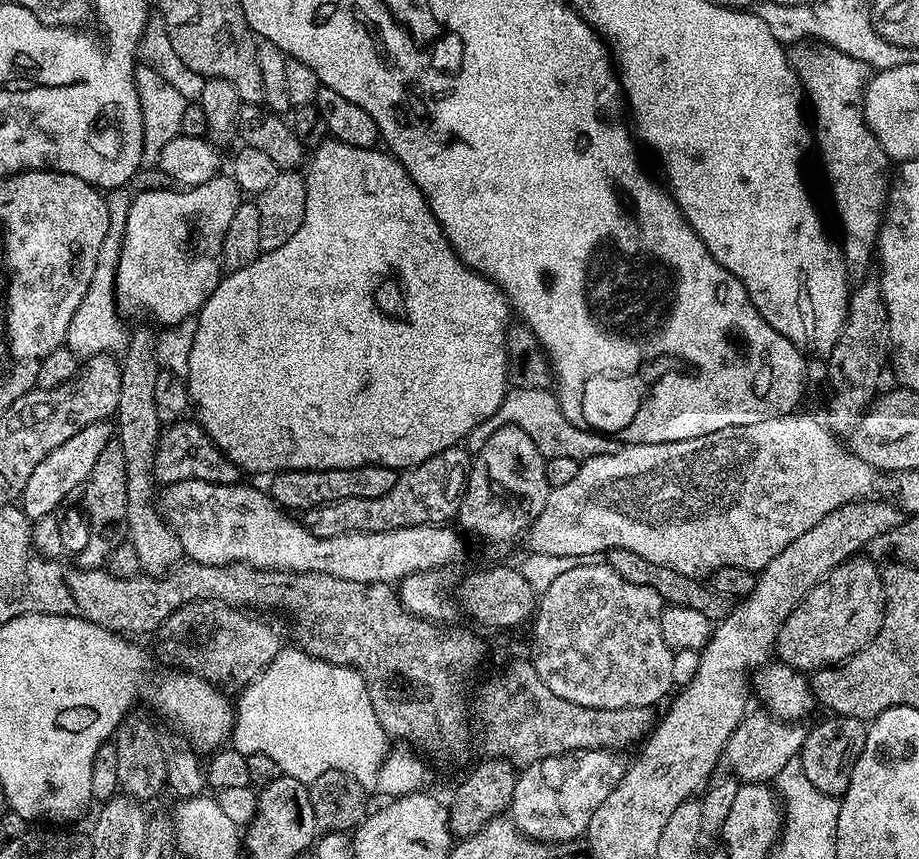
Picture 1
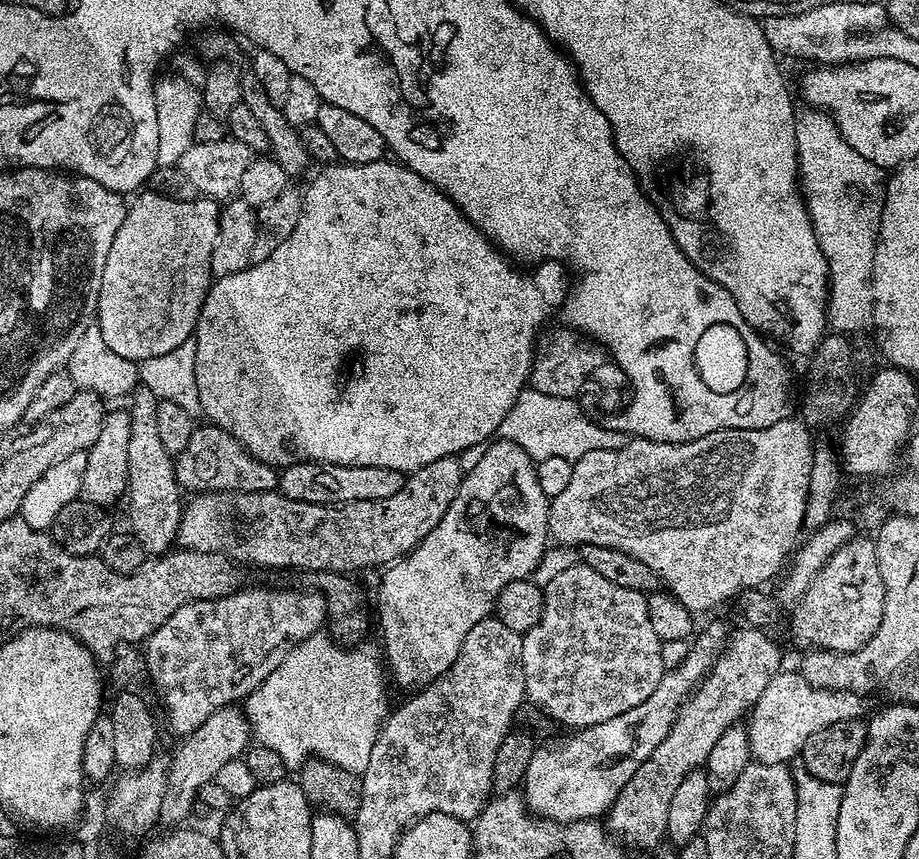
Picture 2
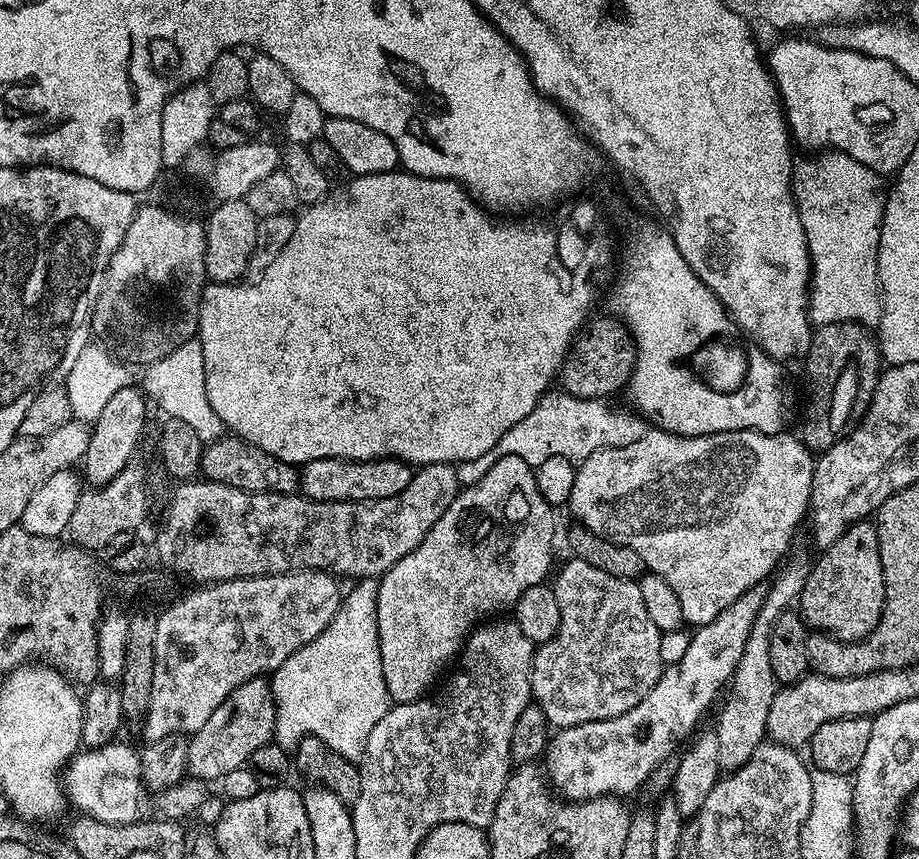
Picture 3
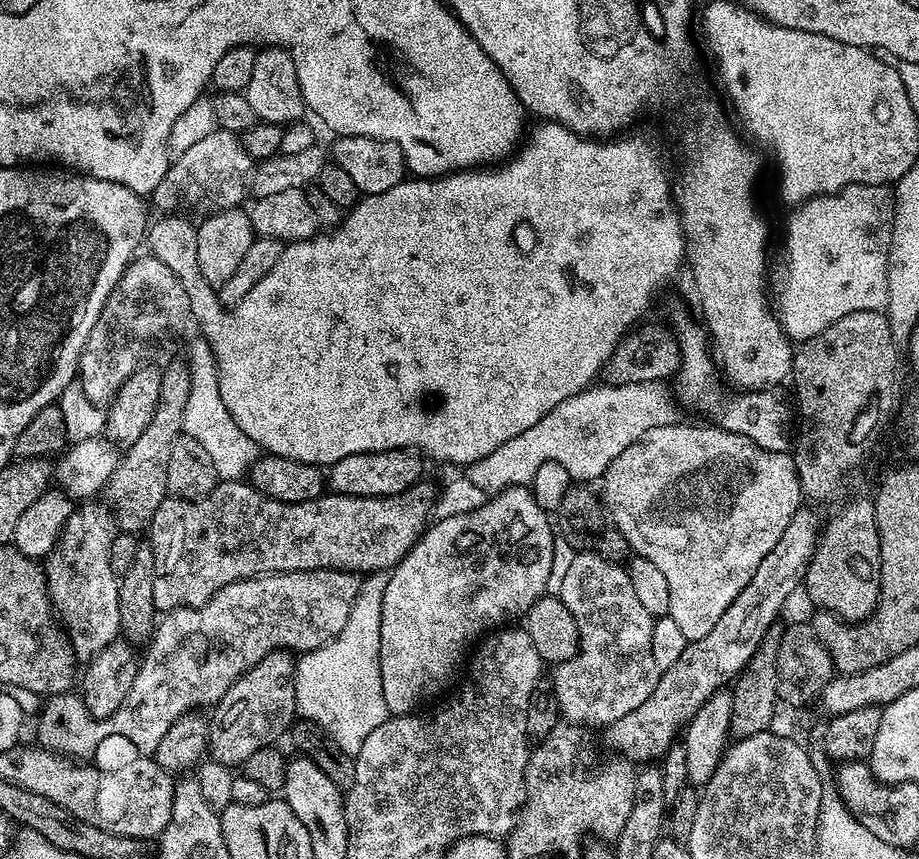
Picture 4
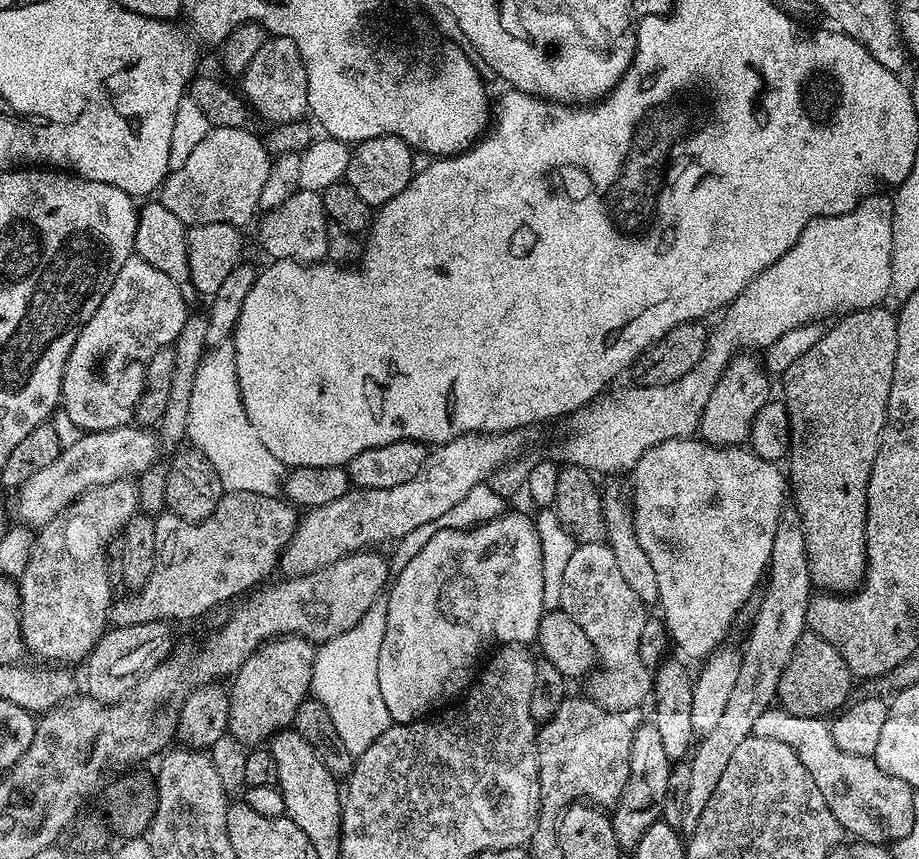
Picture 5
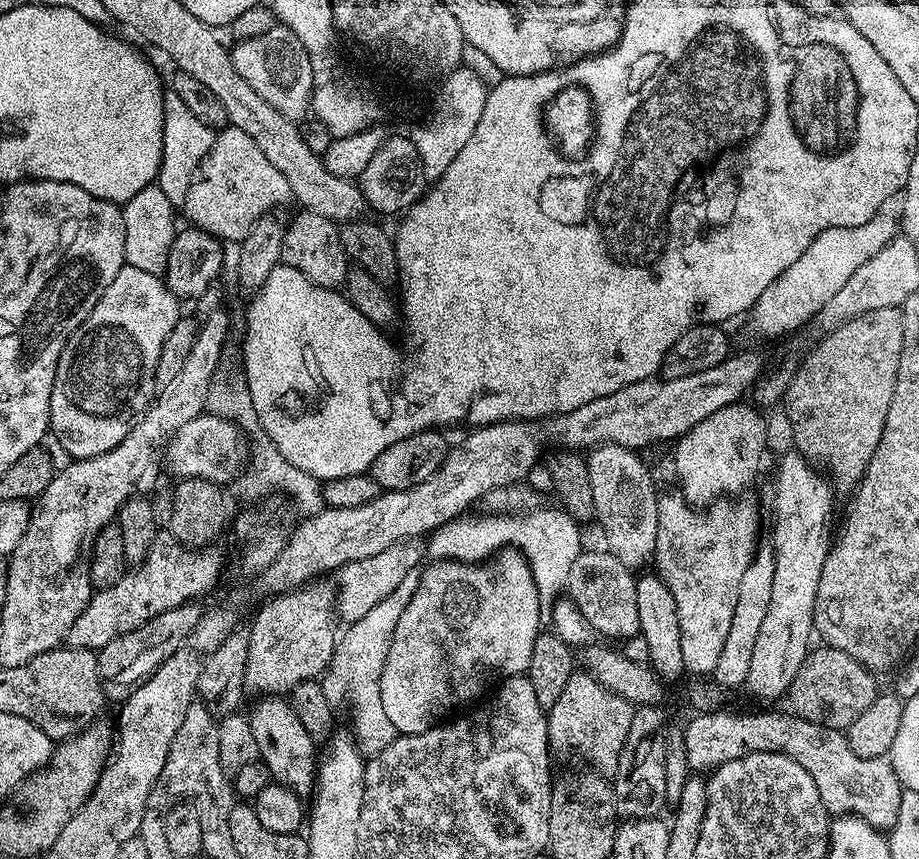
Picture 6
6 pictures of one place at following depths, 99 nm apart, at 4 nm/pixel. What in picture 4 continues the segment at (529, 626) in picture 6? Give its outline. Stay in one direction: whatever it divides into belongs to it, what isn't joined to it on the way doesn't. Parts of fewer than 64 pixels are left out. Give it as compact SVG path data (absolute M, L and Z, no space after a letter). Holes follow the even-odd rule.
M527 487L503 488L500 492L489 495L484 504L478 506L478 510L451 516L445 520L437 519L417 540L416 545L401 558L399 564L391 569L390 575L387 577L387 579L389 578L388 585L385 586L384 593L382 593L382 630L378 633L380 638L382 692L391 715L407 716L415 713L417 709L424 706L419 706L419 704L426 703L431 696L438 695L443 688L450 687L449 689L451 689L453 687L452 679L459 672L461 675L470 649L481 637L507 625L509 622L519 621L516 620L519 616L520 619L527 617L528 612L534 606L534 602L538 602L540 597L549 591L548 579L552 576L552 532L554 536L554 524L549 513L540 509L538 502L532 497L531 491Z

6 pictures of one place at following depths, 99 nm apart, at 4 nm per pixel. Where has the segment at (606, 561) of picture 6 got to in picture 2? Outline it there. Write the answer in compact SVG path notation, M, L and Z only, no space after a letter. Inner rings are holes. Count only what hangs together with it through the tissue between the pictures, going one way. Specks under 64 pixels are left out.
M573 562L549 584L543 585L544 609L542 618L528 632L523 633L522 670L524 695L529 701L545 708L550 715L569 724L572 730L607 722L641 705L653 694L661 682L665 668L662 662L662 641L654 634L650 622L648 596L642 592L614 586L602 578L598 570Z

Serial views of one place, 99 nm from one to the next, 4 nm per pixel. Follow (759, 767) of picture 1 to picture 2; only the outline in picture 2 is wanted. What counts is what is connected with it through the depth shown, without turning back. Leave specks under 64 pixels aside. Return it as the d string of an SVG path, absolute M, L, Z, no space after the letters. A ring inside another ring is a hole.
M796 670L777 672L746 716L751 759L762 764L788 764L799 757L810 734L826 730L834 722L861 719L868 708L864 700L858 692L831 692L810 686Z

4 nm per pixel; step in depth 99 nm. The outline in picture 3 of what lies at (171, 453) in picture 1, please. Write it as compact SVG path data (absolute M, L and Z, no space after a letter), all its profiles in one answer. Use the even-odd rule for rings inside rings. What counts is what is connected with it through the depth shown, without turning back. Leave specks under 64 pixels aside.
M225 434L219 440L211 441L203 449L199 475L213 484L225 484L234 486L238 490L258 494L273 492L287 496L295 493L300 486L300 473L297 465L282 462L274 458L274 454L266 454L266 450L240 439L235 434Z

